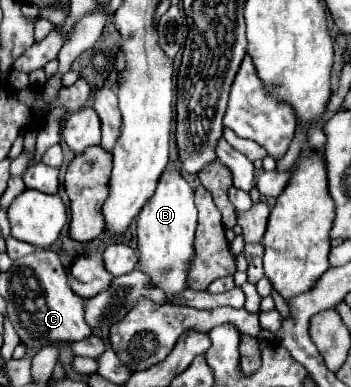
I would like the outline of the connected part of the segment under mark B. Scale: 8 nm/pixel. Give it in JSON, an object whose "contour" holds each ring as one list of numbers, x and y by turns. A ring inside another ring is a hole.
{"contour":[[171,159,161,175,153,197,137,215,139,237,139,269,145,271,153,285,175,295,187,289,187,269,193,259,193,235,197,225,197,209,193,205,193,189,183,179,179,159]]}

